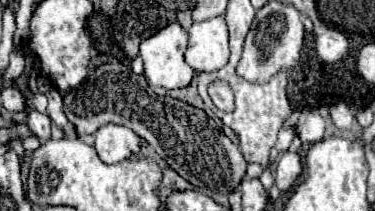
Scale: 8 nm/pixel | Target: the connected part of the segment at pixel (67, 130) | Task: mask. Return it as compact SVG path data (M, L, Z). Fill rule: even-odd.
M49 89L47 91L47 99L49 99L49 107L47 107L47 115L51 117L51 121L63 131L65 137L73 137L75 135L75 125L65 117L63 113L63 101L57 89Z

